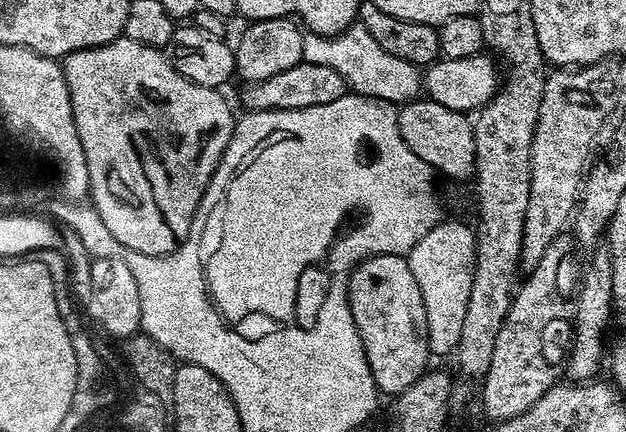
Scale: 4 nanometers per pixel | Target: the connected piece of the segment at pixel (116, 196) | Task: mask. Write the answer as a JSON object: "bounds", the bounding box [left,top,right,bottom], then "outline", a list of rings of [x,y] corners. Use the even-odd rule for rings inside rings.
{"bounds":[63,35,235,257],"outline":[[[124,35],[106,45],[67,54],[63,68],[75,127],[87,159],[89,197],[99,211],[99,219],[131,251],[156,257],[174,253],[191,231],[205,189],[233,134],[235,112],[225,102],[224,92],[191,83],[171,67],[158,46],[135,43]]]}

